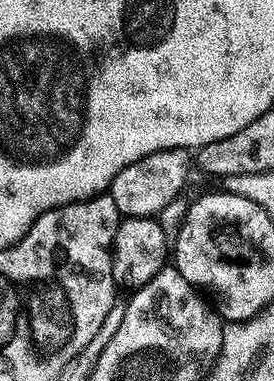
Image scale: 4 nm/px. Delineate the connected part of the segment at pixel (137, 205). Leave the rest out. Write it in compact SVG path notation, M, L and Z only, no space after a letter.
M165 149L164 151L156 151L152 155L144 155L144 159L126 165L124 171L120 171L120 175L116 175L116 179L112 179L108 190L112 203L116 203L123 218L157 218L158 213L164 211L164 207L168 207L168 203L172 203L172 199L183 196L184 190L182 188L185 187L186 180L190 177L190 165L192 169L192 153L189 149Z

